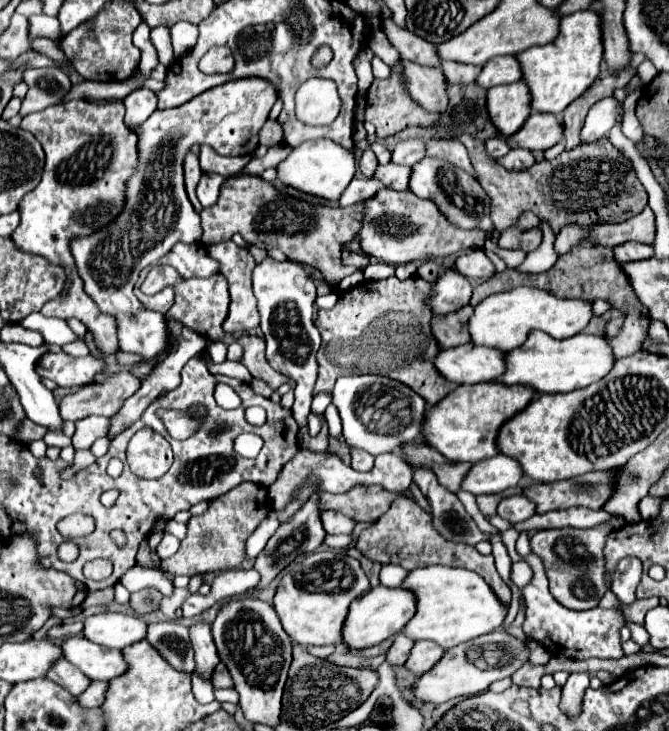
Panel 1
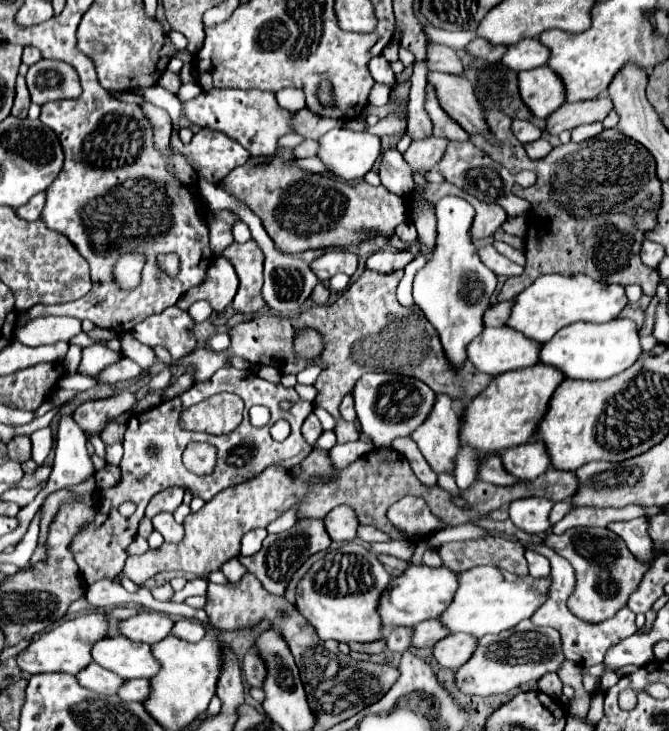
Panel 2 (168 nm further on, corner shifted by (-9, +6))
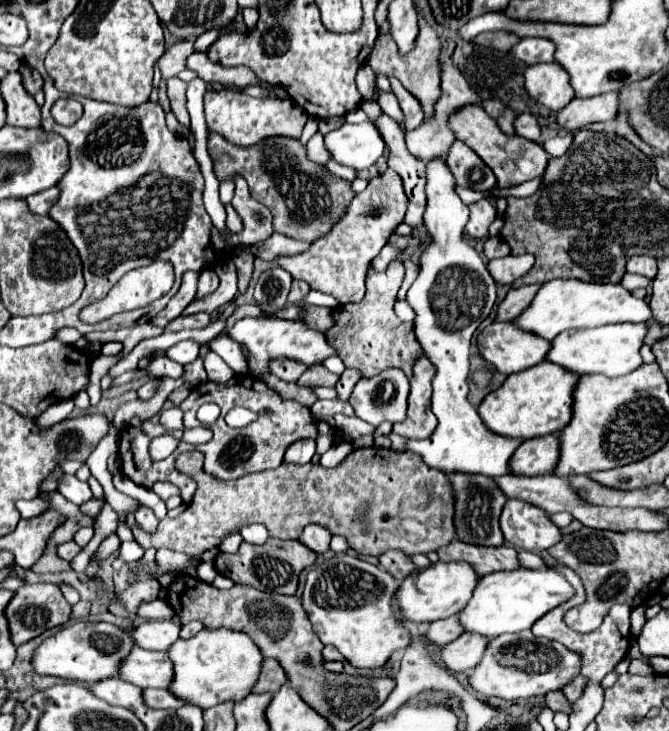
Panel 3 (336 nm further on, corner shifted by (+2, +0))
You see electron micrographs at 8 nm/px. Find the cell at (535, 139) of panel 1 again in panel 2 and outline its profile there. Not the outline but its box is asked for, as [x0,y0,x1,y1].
[545,95,611,135]

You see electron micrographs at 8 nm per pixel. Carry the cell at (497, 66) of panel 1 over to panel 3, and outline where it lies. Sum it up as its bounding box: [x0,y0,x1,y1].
[512,37,556,65]

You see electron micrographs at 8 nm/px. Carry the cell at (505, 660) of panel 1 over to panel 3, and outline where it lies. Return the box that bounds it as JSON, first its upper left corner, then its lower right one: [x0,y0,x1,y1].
[470,631,580,699]

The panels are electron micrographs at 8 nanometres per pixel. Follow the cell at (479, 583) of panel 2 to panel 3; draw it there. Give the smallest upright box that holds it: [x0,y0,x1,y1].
[460,569,574,639]

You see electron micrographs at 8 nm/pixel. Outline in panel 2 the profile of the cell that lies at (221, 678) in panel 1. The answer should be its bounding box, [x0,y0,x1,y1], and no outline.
[241,651,265,687]

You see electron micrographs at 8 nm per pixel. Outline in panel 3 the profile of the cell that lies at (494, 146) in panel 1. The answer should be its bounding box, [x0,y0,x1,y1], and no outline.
[516,113,540,141]

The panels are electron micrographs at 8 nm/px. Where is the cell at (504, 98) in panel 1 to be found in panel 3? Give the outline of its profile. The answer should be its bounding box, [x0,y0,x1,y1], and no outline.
[524,61,576,111]

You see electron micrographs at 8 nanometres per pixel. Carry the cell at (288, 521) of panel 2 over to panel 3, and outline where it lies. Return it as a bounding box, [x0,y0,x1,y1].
[238,525,268,545]

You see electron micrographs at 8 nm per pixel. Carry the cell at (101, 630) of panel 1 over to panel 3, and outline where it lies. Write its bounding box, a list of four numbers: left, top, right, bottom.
[132,621,180,651]

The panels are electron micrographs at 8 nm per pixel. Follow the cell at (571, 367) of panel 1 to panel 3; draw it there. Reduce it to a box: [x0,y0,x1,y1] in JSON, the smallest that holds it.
[548,323,648,377]

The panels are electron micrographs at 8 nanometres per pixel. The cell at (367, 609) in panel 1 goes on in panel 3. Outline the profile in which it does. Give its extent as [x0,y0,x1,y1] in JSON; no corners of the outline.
[396,561,480,623]

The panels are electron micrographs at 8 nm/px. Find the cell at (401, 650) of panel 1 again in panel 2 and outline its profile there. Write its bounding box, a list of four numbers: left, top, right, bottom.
[411,619,447,649]

